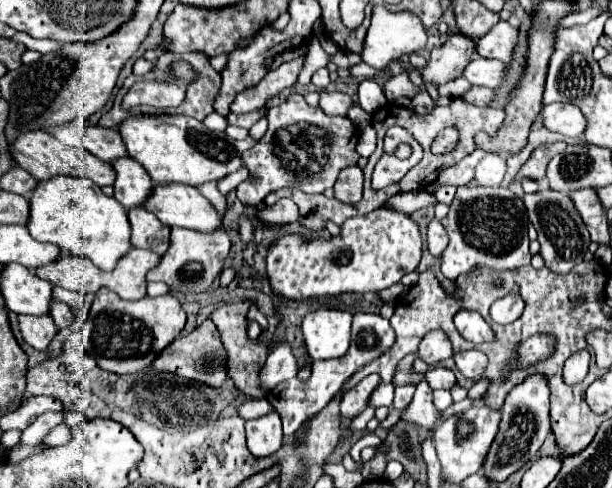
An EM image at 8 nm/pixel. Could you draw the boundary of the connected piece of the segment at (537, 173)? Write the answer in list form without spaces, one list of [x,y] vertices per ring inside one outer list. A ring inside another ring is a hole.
[[[553,143],[553,145],[545,145],[539,147],[531,153],[529,161],[519,169],[515,181],[523,181],[523,179],[533,179],[533,181],[541,181],[545,177],[545,167],[547,161],[551,161],[551,157],[555,157],[557,153],[563,153],[567,145],[565,143]]]

